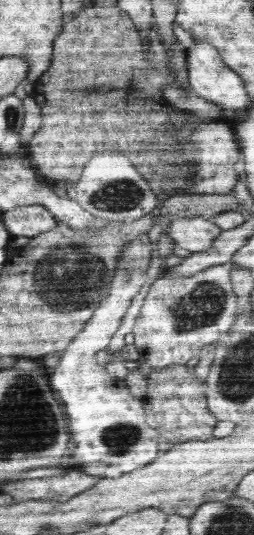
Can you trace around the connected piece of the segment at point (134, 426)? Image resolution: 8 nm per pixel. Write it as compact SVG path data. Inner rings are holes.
M141 234L137 240L129 242L123 252L117 258L117 270L113 276L113 282L107 288L107 296L101 300L99 308L94 310L93 316L86 322L85 328L76 334L71 344L67 346L65 354L60 358L60 363L56 366L53 373L51 386L57 392L57 399L61 402L66 420L68 421L69 432L75 440L77 446L71 450L72 457L83 468L87 475L97 476L99 478L120 478L123 474L129 474L135 470L143 468L154 462L159 455L159 432L151 430L145 424L145 404L144 399L133 396L129 387L123 379L113 378L105 367L97 364L95 354L99 350L108 348L110 338L120 327L122 318L126 315L131 301L140 293L141 287L147 282L147 271L151 256L151 246L147 234Z

